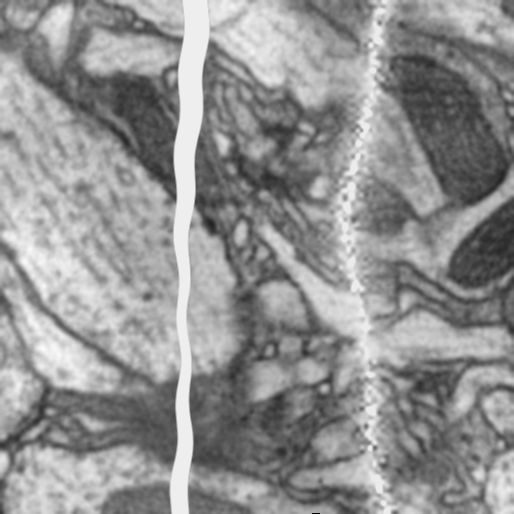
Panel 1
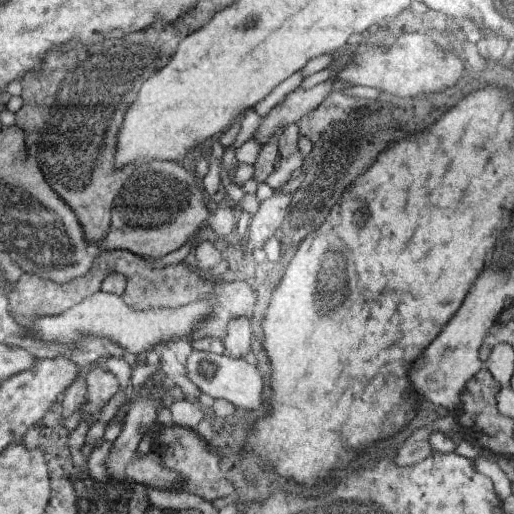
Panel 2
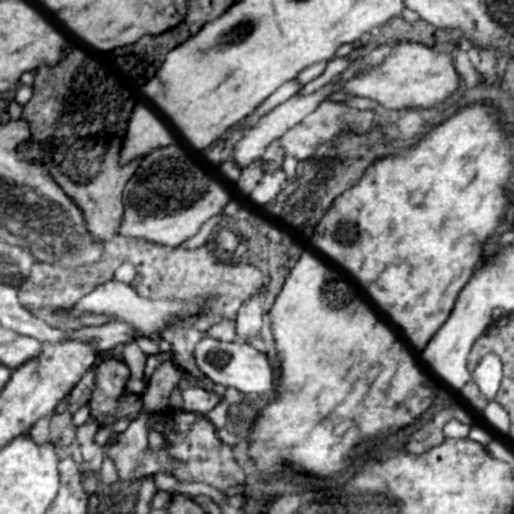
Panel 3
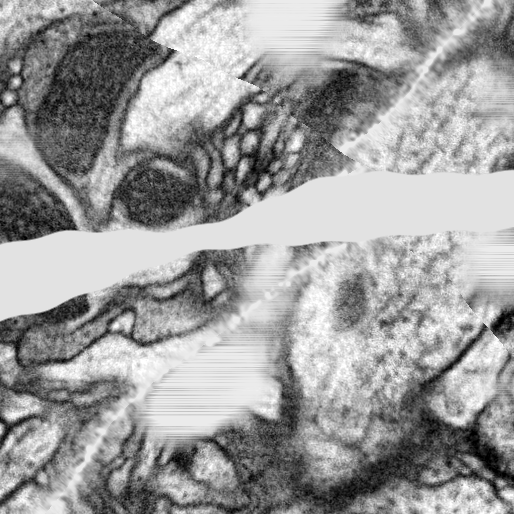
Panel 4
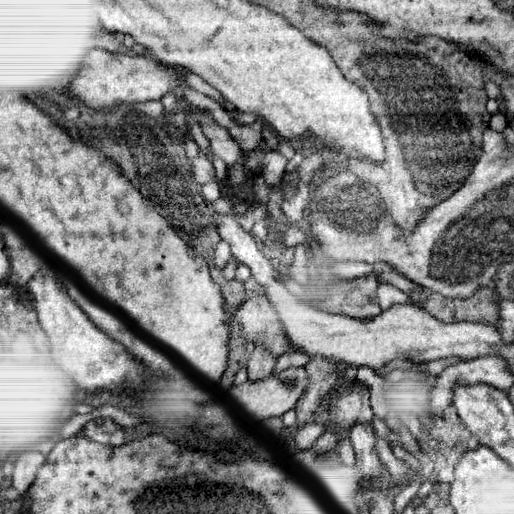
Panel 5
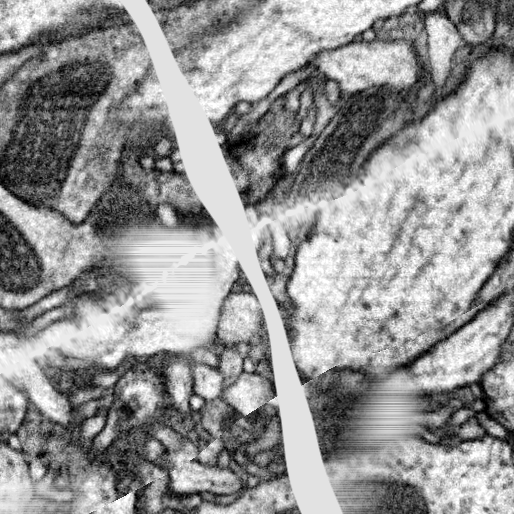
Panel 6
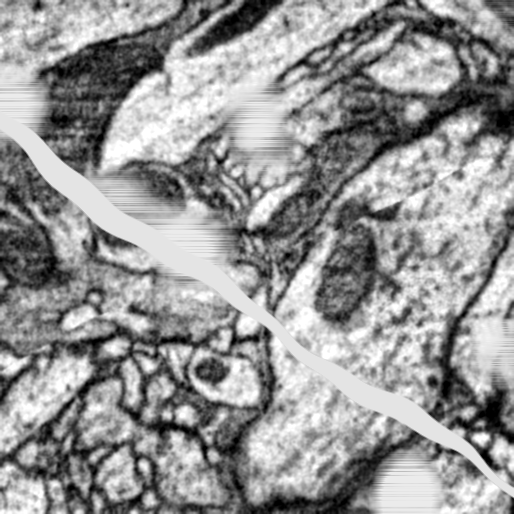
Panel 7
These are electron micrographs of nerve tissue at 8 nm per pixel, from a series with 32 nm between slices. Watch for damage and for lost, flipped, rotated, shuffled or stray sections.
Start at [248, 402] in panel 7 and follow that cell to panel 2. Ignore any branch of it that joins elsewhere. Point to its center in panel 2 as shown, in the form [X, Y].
[221, 377]

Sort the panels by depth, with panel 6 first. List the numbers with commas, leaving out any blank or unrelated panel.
6, 1, 5, 4, 2, 3, 7

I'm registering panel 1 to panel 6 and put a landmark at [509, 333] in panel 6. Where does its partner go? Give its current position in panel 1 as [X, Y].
[21, 338]

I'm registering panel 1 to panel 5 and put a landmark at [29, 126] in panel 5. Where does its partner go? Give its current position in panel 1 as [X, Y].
[30, 97]

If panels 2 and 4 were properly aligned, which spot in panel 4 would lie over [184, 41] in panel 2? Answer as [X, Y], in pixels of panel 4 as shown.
[164, 17]

